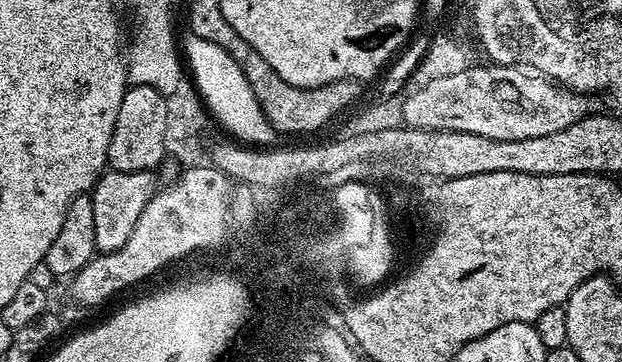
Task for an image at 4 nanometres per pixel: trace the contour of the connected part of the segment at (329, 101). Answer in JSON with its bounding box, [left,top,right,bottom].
[233,49,362,135]

